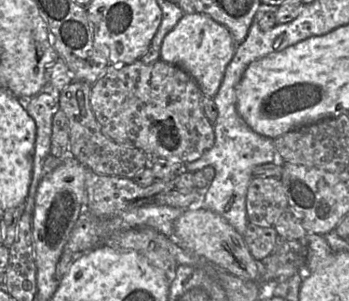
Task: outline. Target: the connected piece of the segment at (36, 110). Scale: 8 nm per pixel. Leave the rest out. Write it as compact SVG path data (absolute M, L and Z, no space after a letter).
M39 92L34 97L17 97L20 105L36 124L36 139L32 180L26 199L26 211L33 212L35 195L43 178L43 163L50 155L52 119L58 110L58 95Z

